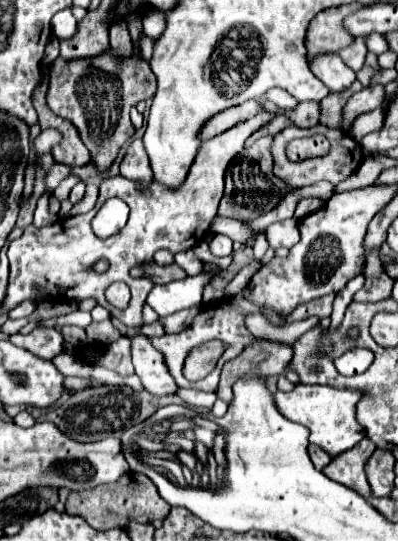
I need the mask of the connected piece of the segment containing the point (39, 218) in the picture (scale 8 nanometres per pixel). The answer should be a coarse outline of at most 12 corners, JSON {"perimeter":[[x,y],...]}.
{"perimeter":[[50,194],[38,200],[34,226],[50,226],[58,216],[48,210]]}

